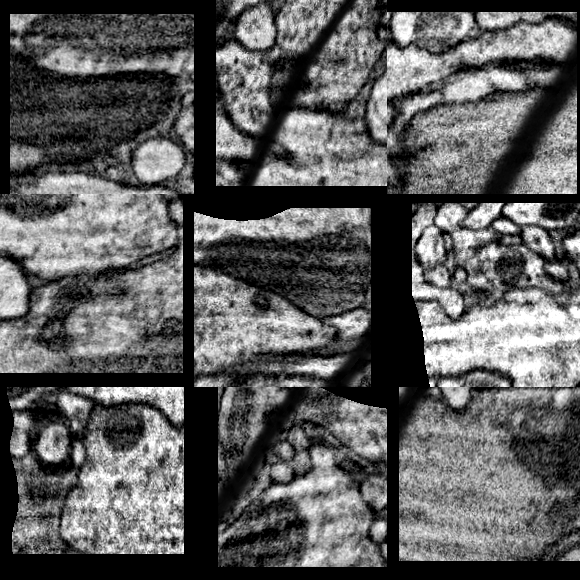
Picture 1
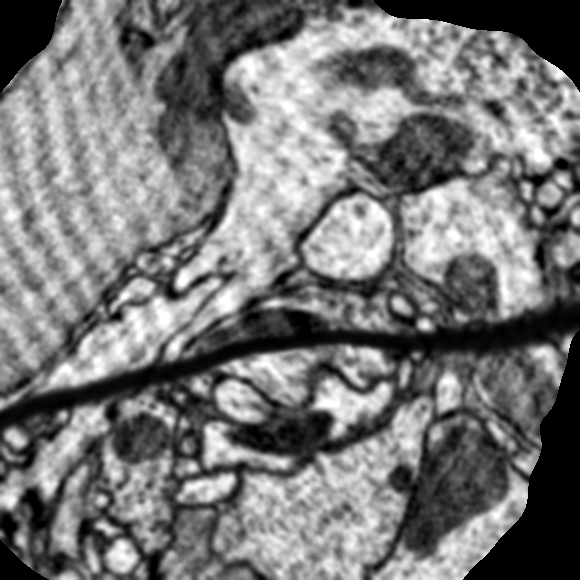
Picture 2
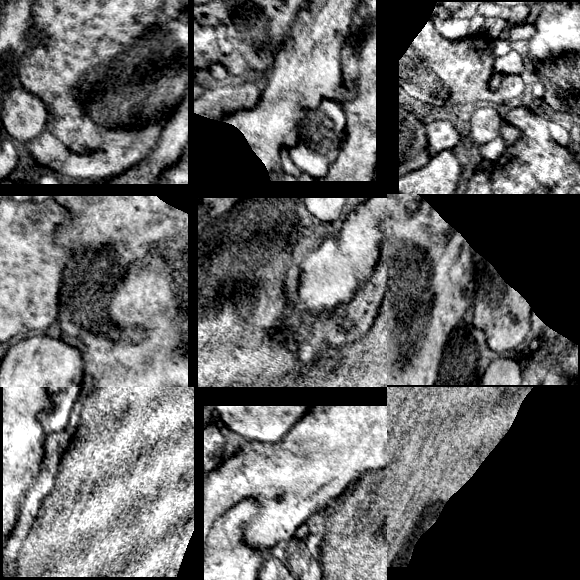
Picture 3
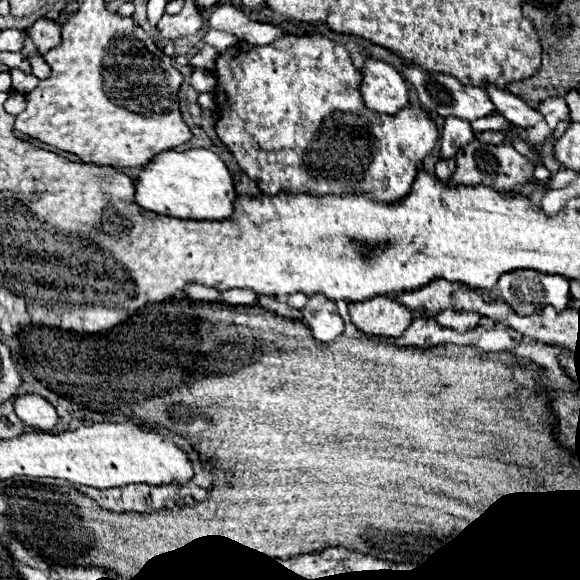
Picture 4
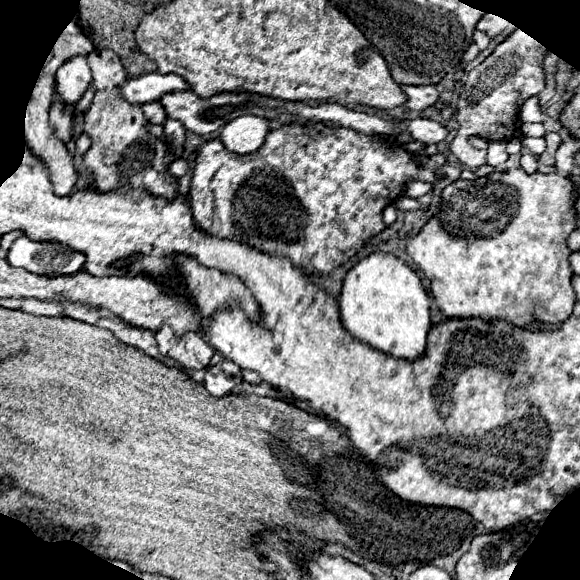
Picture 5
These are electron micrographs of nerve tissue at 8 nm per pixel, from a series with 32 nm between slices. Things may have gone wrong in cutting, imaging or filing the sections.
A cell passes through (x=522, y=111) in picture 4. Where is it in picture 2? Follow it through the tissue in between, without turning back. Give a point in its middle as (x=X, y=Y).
(x=196, y=490)

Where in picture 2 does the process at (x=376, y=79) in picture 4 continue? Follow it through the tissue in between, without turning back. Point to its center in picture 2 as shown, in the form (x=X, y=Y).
(x=238, y=398)

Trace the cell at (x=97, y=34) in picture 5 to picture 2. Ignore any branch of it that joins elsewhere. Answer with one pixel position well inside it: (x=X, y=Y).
(x=189, y=575)

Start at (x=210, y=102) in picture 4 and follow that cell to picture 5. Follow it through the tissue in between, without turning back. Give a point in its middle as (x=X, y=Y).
(x=405, y=203)

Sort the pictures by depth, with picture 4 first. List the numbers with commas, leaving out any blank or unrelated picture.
4, 1, 5, 3, 2

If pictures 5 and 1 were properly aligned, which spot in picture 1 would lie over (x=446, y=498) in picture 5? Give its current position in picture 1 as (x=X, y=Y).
(x=125, y=65)

